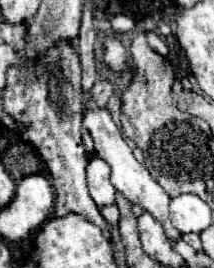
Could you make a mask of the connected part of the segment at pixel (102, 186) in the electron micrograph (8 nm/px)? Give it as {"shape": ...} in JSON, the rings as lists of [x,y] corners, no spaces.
{"shape":[[[94,155],[90,159],[88,167],[86,167],[86,177],[88,177],[90,197],[94,199],[94,203],[96,205],[114,205],[116,189],[110,183],[110,167],[108,167],[108,163]]]}

